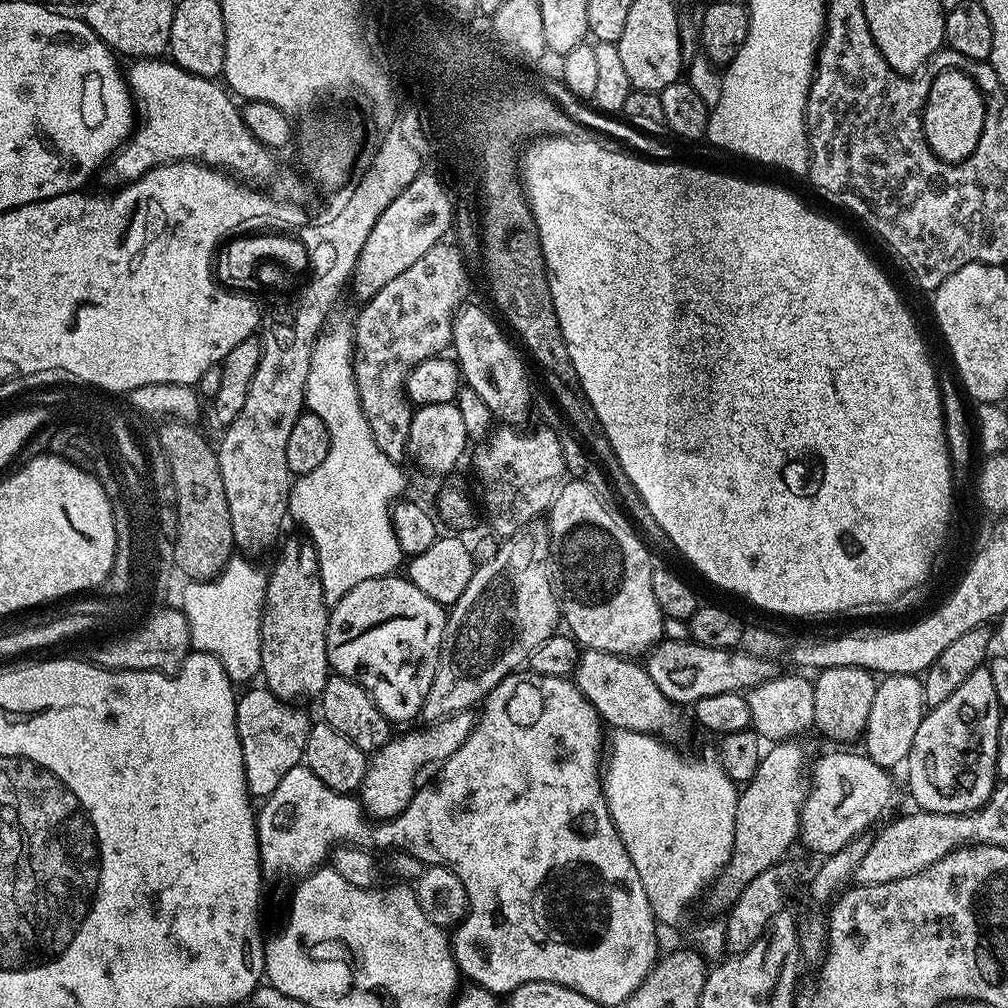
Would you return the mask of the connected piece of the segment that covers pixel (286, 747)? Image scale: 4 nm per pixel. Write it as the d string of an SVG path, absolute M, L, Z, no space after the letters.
M267 687L252 688L236 702L236 729L244 759L244 781L253 797L267 798L290 769L301 763L304 739L308 737L310 719L291 703L279 700Z

